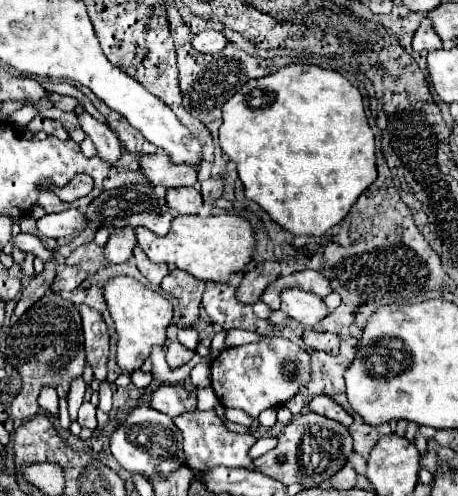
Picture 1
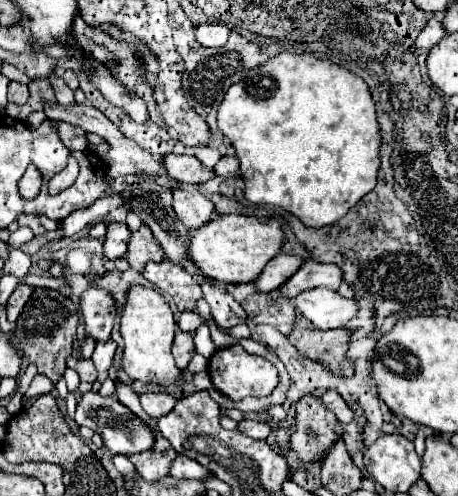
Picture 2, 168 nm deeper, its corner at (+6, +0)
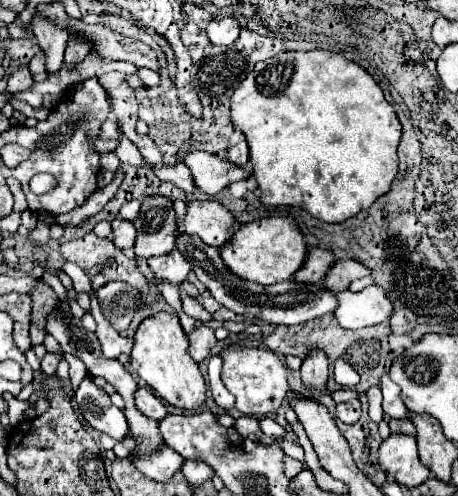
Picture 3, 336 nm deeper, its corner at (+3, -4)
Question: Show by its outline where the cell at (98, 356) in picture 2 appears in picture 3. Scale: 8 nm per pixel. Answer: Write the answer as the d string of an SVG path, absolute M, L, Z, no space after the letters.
M94 292L88 294L90 297L91 303L91 315L93 315L93 319L97 321L97 331L95 331L95 335L97 335L97 339L99 339L99 343L101 343L101 351L105 353L105 357L109 357L109 359L117 359L123 351L131 351L131 347L133 347L133 341L131 339L127 339L127 337L123 337L123 335L119 335L113 327L111 327L111 323L101 315L101 309L99 309L99 302Z

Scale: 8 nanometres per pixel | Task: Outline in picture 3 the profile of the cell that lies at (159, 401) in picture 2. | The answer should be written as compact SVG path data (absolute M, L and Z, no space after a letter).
M139 387L139 389L137 389L135 405L137 405L137 409L139 409L143 415L147 415L147 417L151 417L151 419L157 419L157 421L161 421L161 419L167 415L167 407L165 407L165 405L161 403L161 399L157 399L157 397L153 395L153 391L147 389L147 387Z

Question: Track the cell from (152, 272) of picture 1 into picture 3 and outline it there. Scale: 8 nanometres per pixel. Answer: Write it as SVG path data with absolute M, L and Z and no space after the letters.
M165 195L145 197L133 225L137 229L137 241L135 241L137 259L149 259L173 251L173 239L177 237L177 227L175 227L175 211L169 197Z

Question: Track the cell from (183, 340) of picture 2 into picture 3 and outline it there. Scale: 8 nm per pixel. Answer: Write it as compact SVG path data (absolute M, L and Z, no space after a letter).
M197 325L197 327L189 333L189 355L191 355L197 363L201 363L201 361L209 355L209 351L213 349L215 343L217 343L217 339L215 339L213 329L207 327L207 325Z

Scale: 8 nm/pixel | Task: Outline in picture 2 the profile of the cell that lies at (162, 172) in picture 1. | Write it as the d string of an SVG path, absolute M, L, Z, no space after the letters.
M166 155L164 157L164 165L168 169L168 175L180 183L188 183L188 185L198 185L198 183L206 183L208 179L216 177L216 173L212 169L206 169L194 155Z

